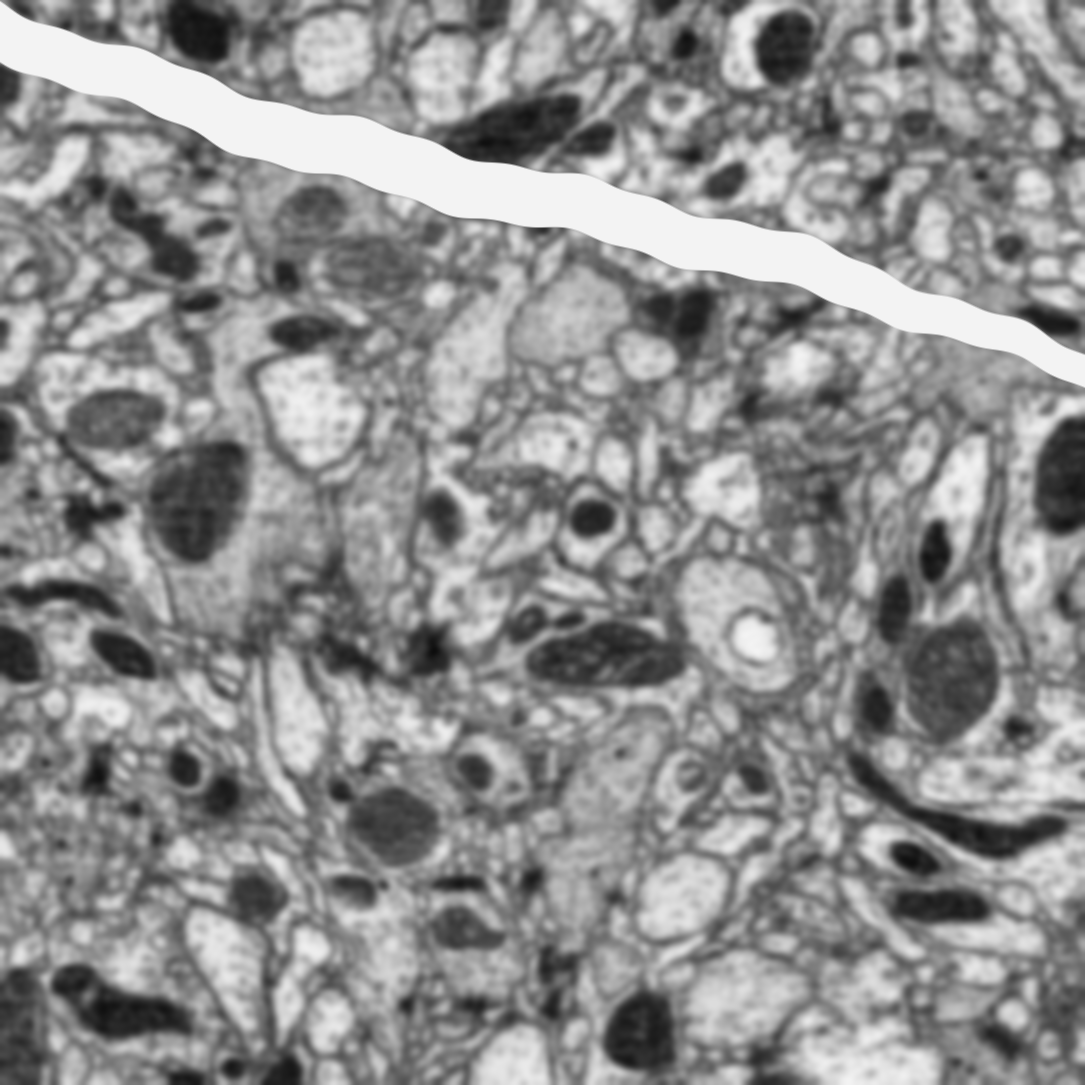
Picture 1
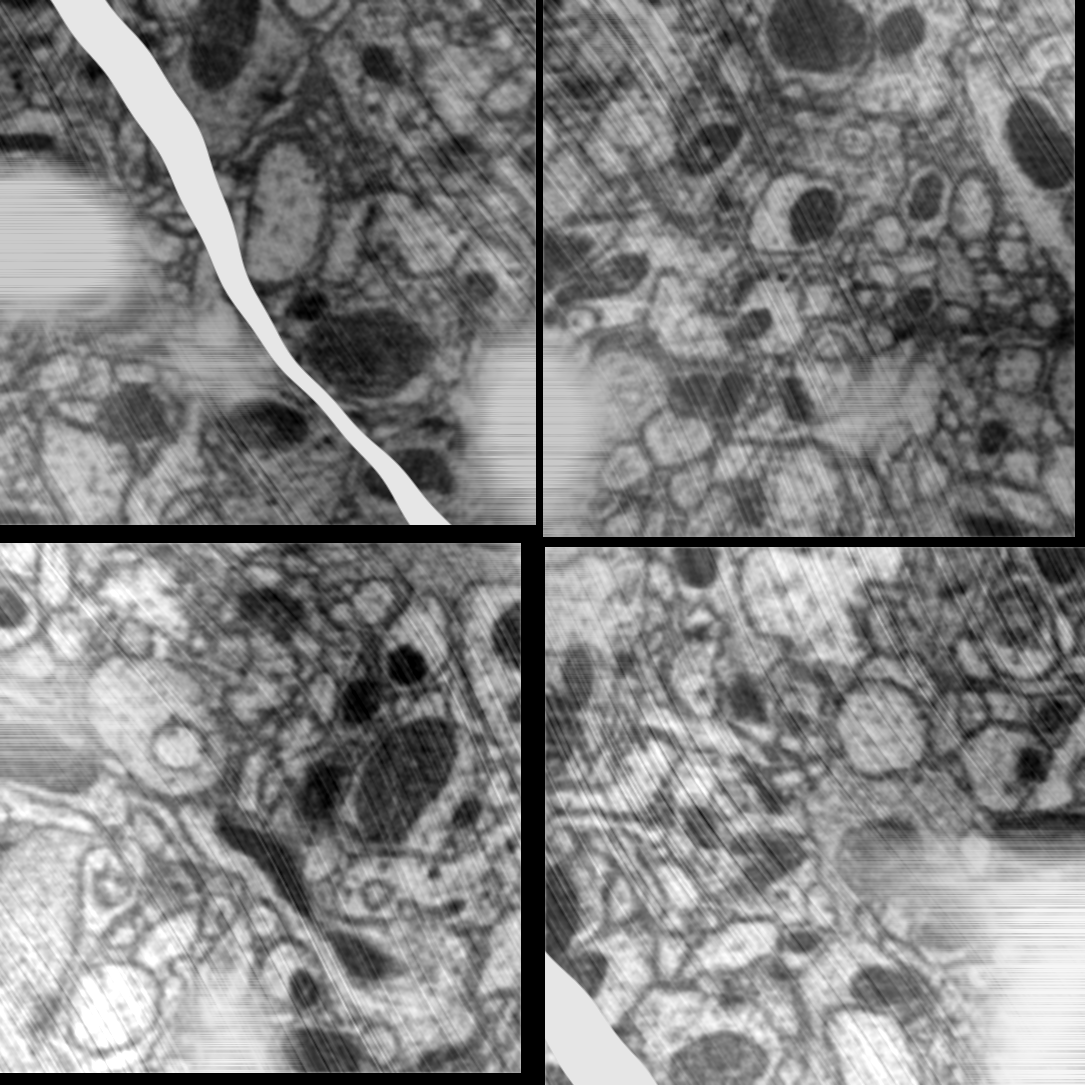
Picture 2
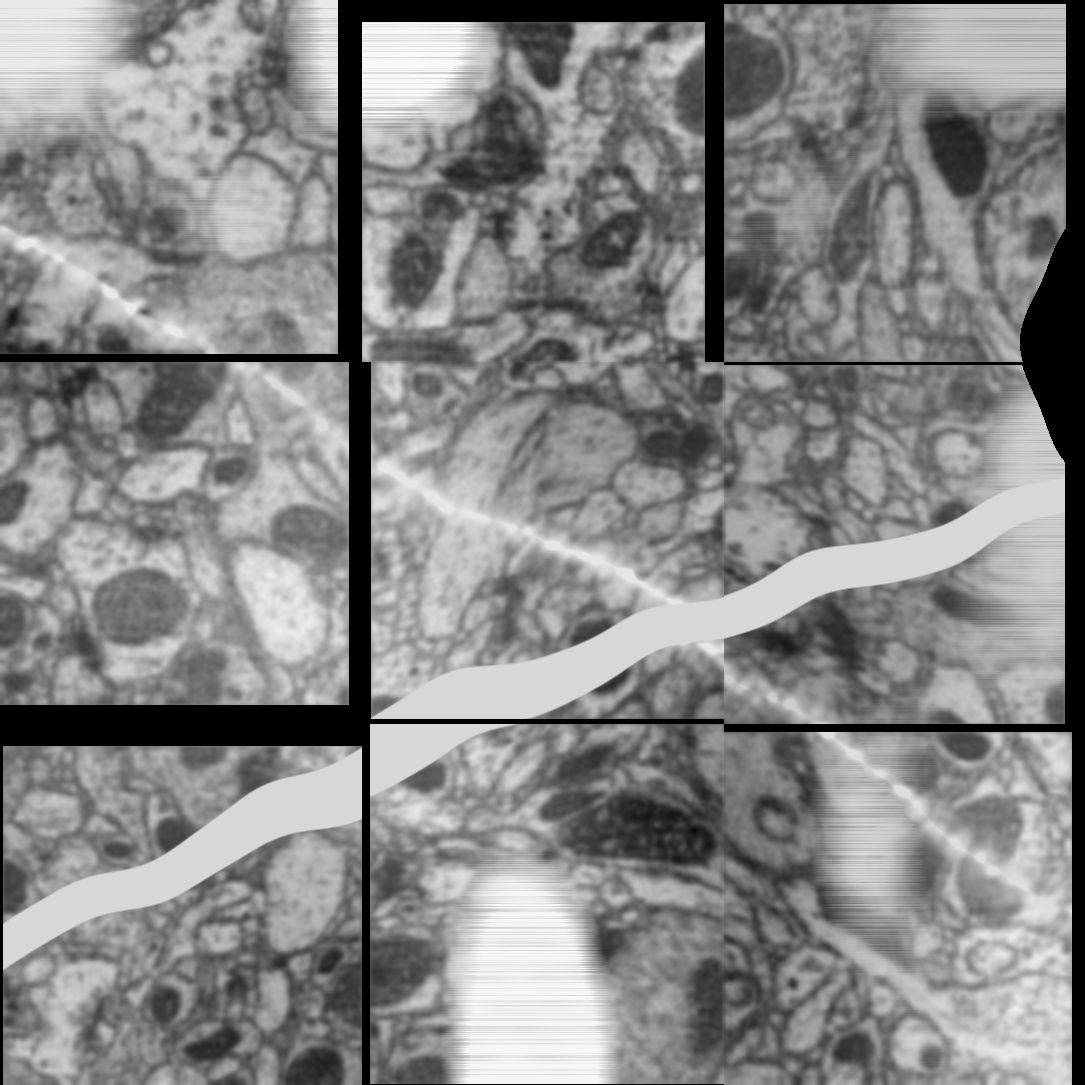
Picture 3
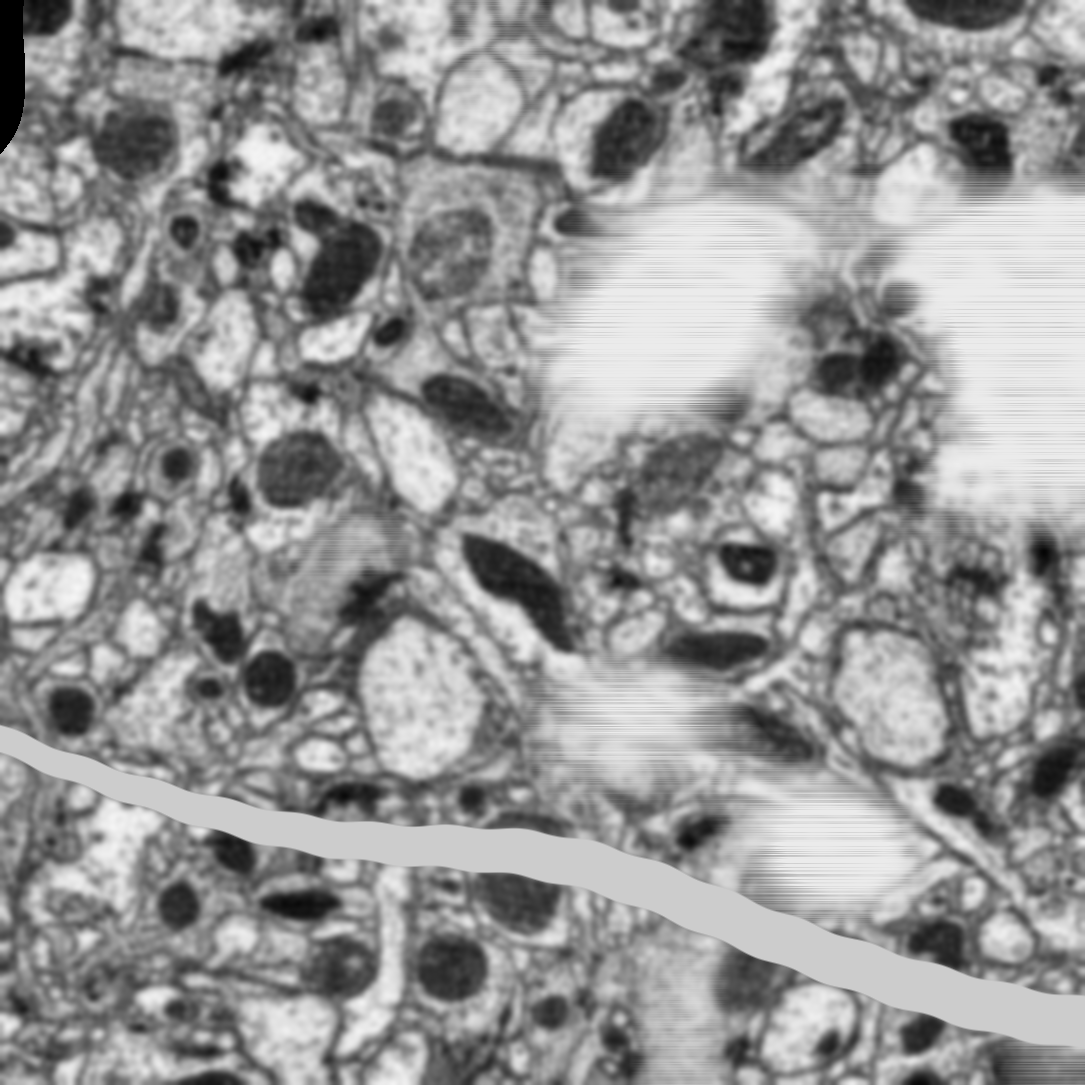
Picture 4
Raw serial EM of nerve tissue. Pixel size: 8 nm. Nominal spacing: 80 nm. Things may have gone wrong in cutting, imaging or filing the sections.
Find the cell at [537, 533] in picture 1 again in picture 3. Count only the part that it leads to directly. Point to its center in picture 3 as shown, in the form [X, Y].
[522, 769]

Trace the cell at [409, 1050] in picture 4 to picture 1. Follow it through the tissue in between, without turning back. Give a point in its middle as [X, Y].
[331, 1015]

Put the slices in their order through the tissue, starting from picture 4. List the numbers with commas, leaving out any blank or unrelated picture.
4, 3, 2, 1

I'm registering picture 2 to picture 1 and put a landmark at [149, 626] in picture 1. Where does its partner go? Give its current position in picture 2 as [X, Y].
[109, 177]

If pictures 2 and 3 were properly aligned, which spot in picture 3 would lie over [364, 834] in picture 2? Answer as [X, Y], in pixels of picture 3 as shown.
[969, 910]

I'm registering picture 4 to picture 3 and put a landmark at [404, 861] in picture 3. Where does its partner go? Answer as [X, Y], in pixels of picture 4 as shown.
[529, 706]

